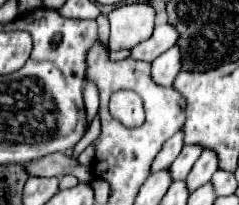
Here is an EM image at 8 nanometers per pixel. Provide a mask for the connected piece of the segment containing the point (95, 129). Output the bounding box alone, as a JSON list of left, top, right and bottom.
[73,114,101,158]

